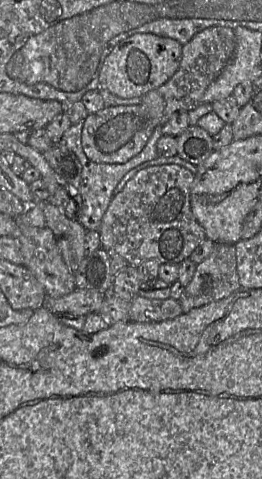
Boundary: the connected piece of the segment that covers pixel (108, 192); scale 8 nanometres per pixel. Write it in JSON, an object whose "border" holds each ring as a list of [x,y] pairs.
{"border":[[[85,119],[76,124],[72,124],[71,127],[64,133],[59,144],[71,150],[77,156],[82,165],[81,183],[79,187],[79,193],[82,198],[82,206],[79,210],[77,221],[81,223],[87,231],[98,232],[101,226],[103,215],[105,214],[110,202],[112,201],[112,198],[115,196],[114,190],[119,182],[122,180],[122,178],[126,175],[126,173],[144,162],[159,157],[157,154],[156,145],[157,141],[163,136],[163,125],[155,127],[154,132],[139,154],[125,163],[107,164],[93,162],[88,159],[86,154],[84,153],[81,144],[84,121]]]}

